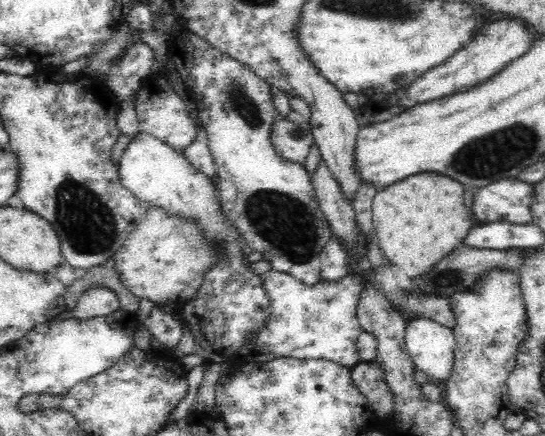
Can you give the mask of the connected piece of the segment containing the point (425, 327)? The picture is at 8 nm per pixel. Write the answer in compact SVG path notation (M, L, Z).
M427 317L412 318L405 329L407 353L430 383L442 385L453 371L456 339L453 330Z

